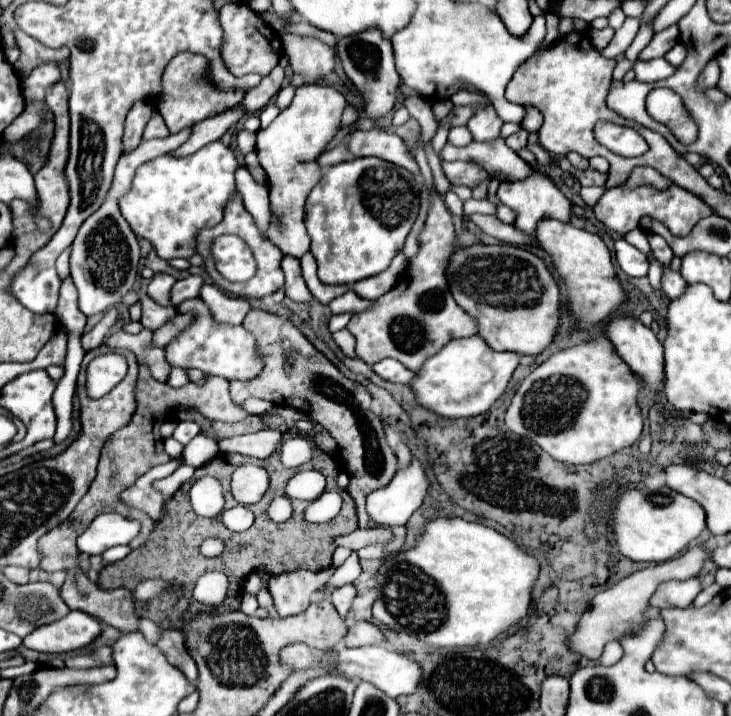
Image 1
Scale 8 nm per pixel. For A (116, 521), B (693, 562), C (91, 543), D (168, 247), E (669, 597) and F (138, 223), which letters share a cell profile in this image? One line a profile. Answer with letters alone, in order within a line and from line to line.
A C
B
D F
E

